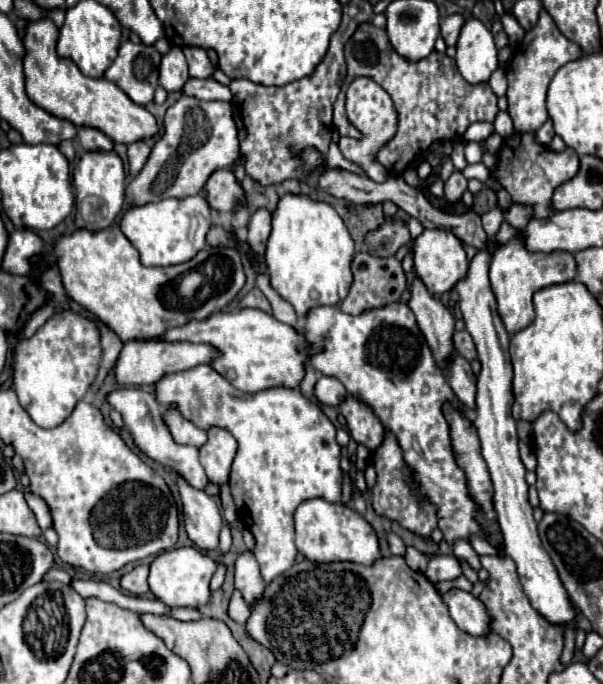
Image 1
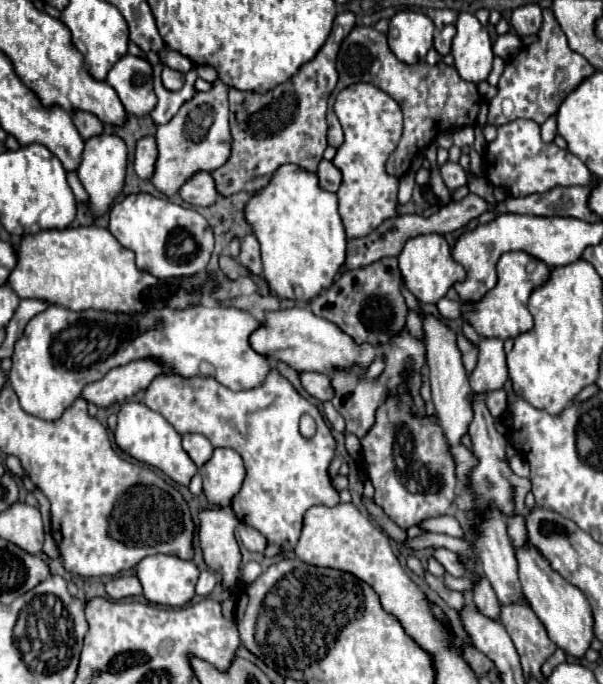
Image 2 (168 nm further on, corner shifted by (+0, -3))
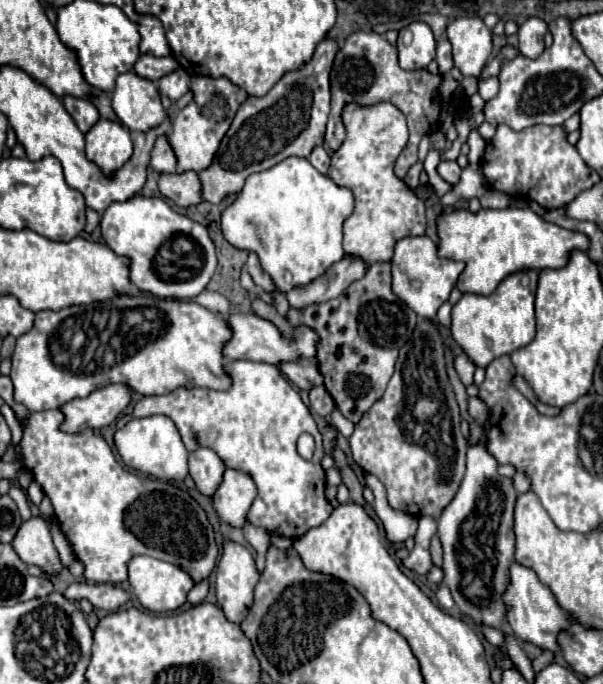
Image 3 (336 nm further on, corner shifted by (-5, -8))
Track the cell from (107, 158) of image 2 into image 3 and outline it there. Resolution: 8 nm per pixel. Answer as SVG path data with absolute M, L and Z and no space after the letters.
M100 118L86 134L86 158L94 162L106 178L112 178L134 152L130 132L118 124Z

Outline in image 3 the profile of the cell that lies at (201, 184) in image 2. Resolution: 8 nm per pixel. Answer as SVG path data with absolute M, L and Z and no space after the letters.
M196 172L184 174L162 174L158 178L158 186L162 196L170 198L176 206L194 206L200 204L202 198L202 182Z

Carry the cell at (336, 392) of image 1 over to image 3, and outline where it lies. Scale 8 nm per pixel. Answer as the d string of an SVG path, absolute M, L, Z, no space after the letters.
M284 362L284 366L278 366L278 368L300 390L312 390L314 386L324 384L324 376L320 374L316 364L310 364L310 362Z

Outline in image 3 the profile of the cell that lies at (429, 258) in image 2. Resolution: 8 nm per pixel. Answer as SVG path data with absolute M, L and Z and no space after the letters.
M428 236L402 238L396 242L392 256L392 290L398 298L404 298L412 310L422 318L434 318L438 308L448 300L450 290L456 286L458 276L464 270L464 262L452 262L438 256L438 246Z

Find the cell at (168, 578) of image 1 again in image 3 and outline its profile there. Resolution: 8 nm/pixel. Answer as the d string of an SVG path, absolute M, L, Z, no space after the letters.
M136 556L128 562L128 580L132 584L132 592L134 596L140 600L140 604L146 610L152 612L172 612L178 610L180 606L184 606L188 602L188 592L196 586L194 578L184 572L180 566L164 562L164 560L156 560L156 558L148 558L148 556Z

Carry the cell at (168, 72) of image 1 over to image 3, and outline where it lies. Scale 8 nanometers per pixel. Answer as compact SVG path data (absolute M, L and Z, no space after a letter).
M182 68L174 70L172 74L166 74L164 78L160 78L158 88L164 96L168 96L172 102L176 102L180 96L184 96L190 90L190 76Z

